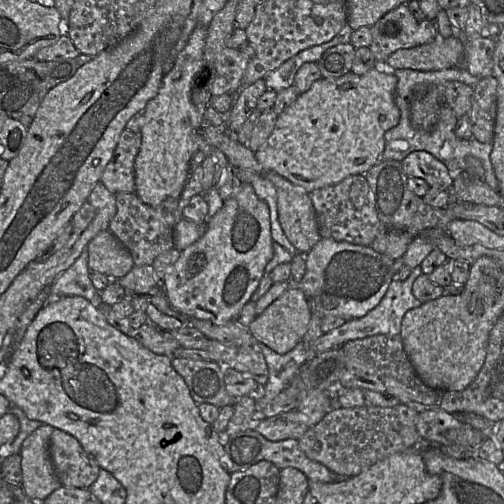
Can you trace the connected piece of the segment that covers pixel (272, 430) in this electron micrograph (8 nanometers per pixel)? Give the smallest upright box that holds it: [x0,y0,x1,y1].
[253,409,309,442]

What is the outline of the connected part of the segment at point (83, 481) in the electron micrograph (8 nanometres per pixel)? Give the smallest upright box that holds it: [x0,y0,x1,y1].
[50,429,100,489]

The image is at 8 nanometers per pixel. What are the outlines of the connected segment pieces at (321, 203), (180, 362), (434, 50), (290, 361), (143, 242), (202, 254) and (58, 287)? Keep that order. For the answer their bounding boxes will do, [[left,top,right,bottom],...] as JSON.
[[310,175,383,246],[171,357,236,408],[386,32,463,72],[250,341,309,412],[110,193,180,266],[163,182,273,325],[49,249,102,307]]

